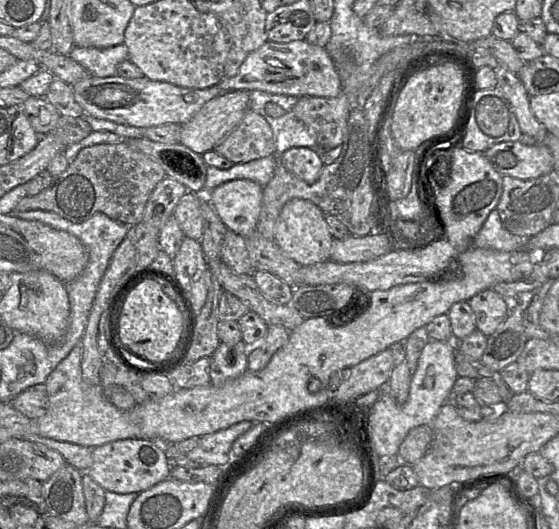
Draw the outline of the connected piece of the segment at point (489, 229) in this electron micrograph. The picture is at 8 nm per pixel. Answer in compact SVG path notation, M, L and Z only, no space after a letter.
M497 207L491 211L481 230L475 236L473 247L501 252L526 250L528 239L511 234L502 224Z

